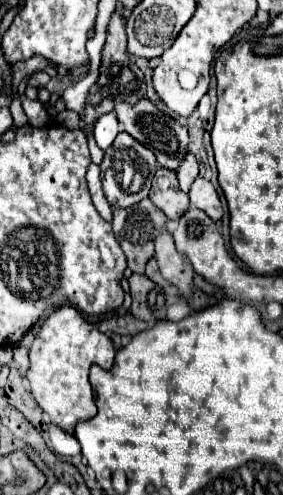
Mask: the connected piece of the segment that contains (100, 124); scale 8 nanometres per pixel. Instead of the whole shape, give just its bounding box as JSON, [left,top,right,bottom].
[94,112,118,150]

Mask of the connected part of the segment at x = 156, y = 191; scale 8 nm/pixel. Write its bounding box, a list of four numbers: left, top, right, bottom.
[150,168,190,220]

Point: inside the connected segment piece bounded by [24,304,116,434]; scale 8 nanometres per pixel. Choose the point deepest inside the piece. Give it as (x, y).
(67, 345)

